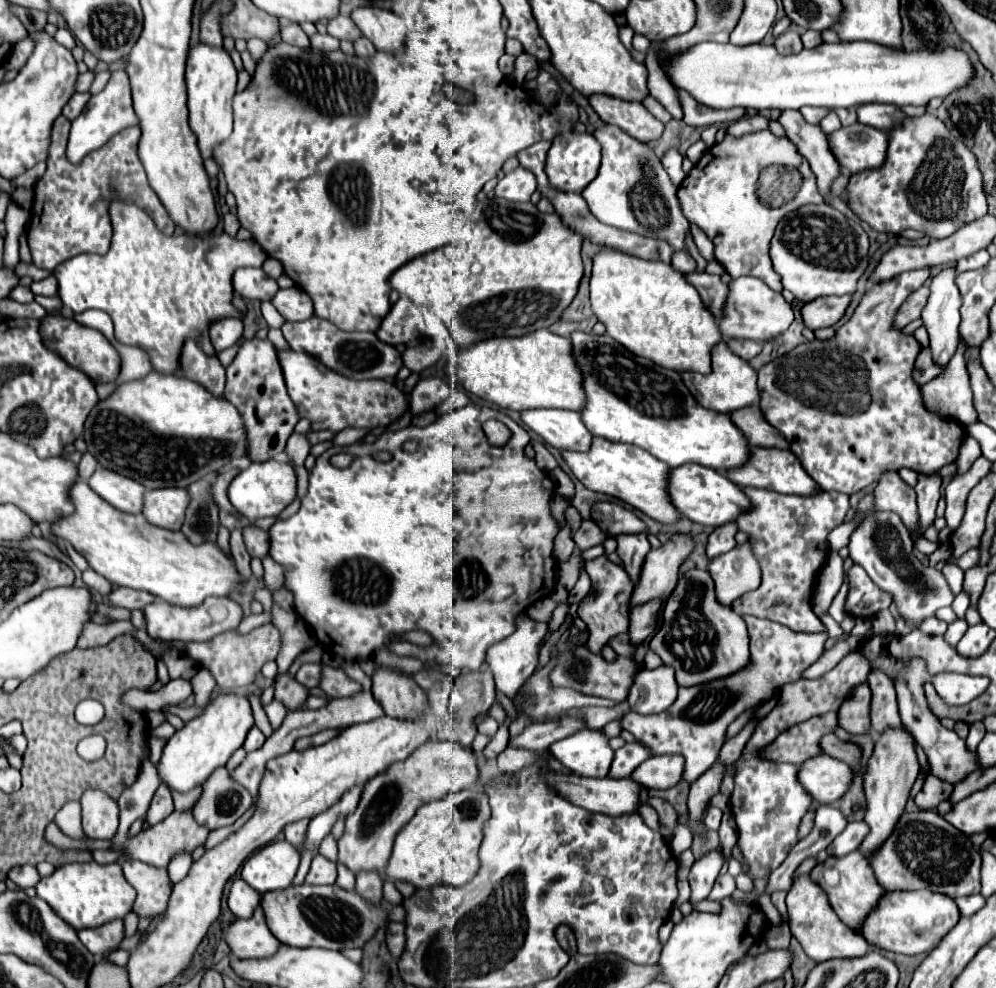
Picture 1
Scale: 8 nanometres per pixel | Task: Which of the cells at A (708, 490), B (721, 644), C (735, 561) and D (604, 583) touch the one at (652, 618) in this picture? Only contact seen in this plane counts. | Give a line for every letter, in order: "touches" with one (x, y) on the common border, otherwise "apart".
A: apart
B: touches (657, 627)
C: apart
D: touches (629, 620)

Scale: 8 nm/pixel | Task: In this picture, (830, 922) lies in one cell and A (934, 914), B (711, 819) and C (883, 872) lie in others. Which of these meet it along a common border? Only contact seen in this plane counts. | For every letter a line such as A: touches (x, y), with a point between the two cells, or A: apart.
A: touches (866, 940)
B: apart
C: apart

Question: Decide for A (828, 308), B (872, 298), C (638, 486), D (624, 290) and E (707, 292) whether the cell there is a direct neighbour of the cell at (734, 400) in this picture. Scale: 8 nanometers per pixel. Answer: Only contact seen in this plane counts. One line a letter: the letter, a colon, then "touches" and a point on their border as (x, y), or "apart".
A: apart
B: touches (758, 388)
C: apart
D: touches (711, 363)
E: apart

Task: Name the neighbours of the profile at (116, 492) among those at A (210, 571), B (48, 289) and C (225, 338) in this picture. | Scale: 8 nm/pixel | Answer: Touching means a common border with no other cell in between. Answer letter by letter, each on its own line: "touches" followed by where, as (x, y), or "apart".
A: touches (110, 503)
B: apart
C: apart

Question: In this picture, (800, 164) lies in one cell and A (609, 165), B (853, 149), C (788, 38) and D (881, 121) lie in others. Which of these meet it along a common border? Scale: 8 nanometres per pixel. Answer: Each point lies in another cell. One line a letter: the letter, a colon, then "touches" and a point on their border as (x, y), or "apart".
A: touches (680, 206)
B: apart
C: apart
D: apart

